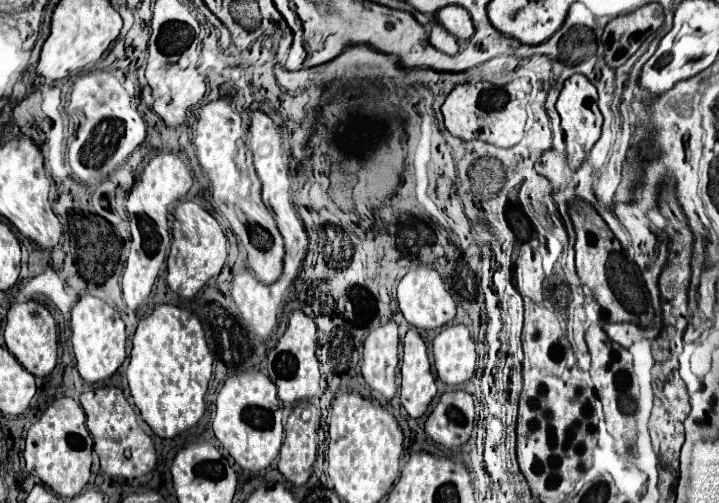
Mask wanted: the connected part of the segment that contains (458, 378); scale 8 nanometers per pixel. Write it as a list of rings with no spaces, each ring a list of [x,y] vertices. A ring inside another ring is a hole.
[[[466,324],[442,328],[442,332],[432,342],[432,354],[438,378],[448,386],[458,386],[470,380],[476,370],[476,344]],[[454,370],[458,370],[456,376]]]

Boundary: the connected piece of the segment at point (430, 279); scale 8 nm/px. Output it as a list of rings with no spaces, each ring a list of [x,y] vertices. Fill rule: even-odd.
[[[418,266],[418,268],[410,270],[398,282],[396,298],[398,298],[400,312],[404,314],[406,322],[410,326],[414,326],[414,328],[422,328],[422,330],[440,328],[444,324],[448,324],[454,318],[454,314],[456,314],[456,304],[454,304],[452,296],[446,292],[440,274],[432,266]]]

